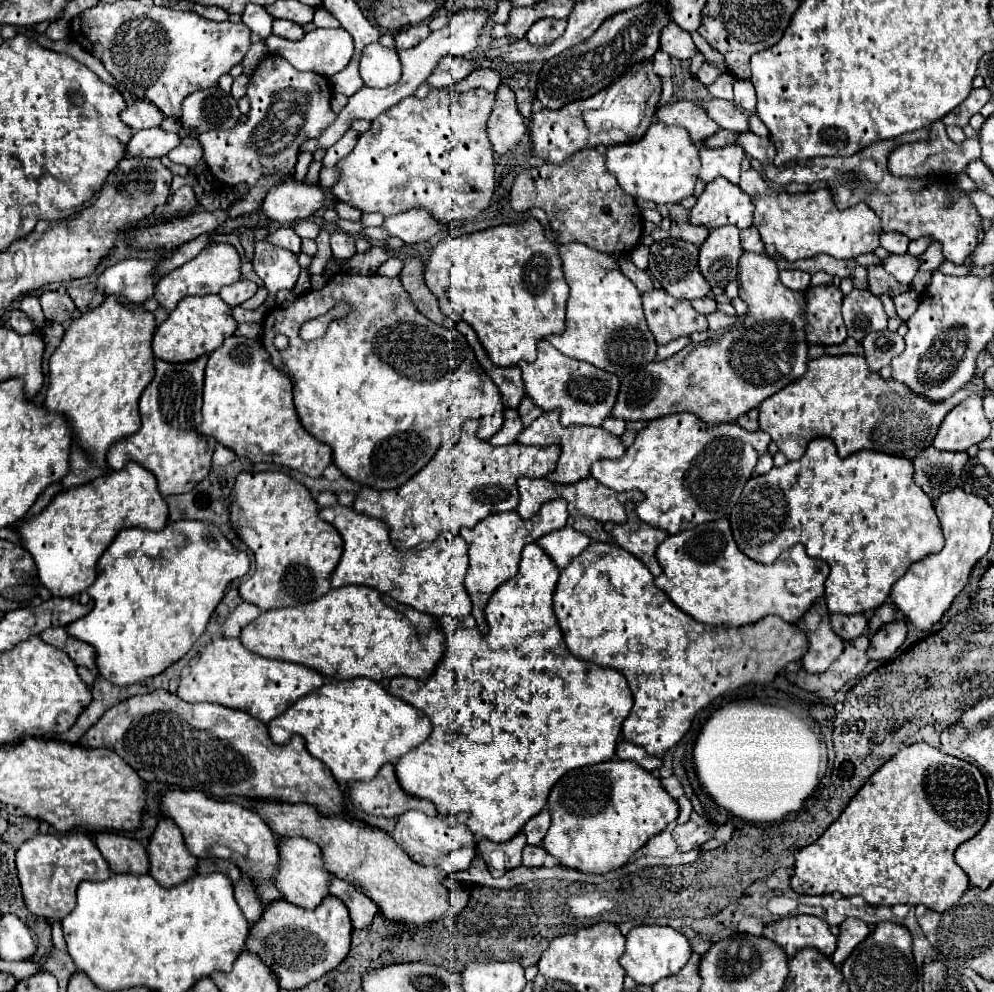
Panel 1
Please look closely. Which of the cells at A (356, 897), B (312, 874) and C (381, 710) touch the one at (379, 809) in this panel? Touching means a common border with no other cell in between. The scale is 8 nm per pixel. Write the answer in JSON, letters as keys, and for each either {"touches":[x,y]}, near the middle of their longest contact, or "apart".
{"A":"apart","B":"apart","C":{"touches":[374,775]}}

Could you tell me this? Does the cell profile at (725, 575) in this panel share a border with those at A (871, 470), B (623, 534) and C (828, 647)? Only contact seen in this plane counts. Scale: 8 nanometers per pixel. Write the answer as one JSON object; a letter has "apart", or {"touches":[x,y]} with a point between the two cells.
{"A":{"touches":[779,554]},"B":{"touches":[657,558]},"C":{"touches":[809,608]}}

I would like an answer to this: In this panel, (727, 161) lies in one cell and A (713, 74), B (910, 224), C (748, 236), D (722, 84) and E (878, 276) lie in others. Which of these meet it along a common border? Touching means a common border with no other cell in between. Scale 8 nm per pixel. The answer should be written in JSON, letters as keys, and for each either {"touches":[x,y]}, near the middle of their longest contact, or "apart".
{"A":"apart","B":{"touches":[741,148]},"C":"apart","D":"apart","E":"apart"}

